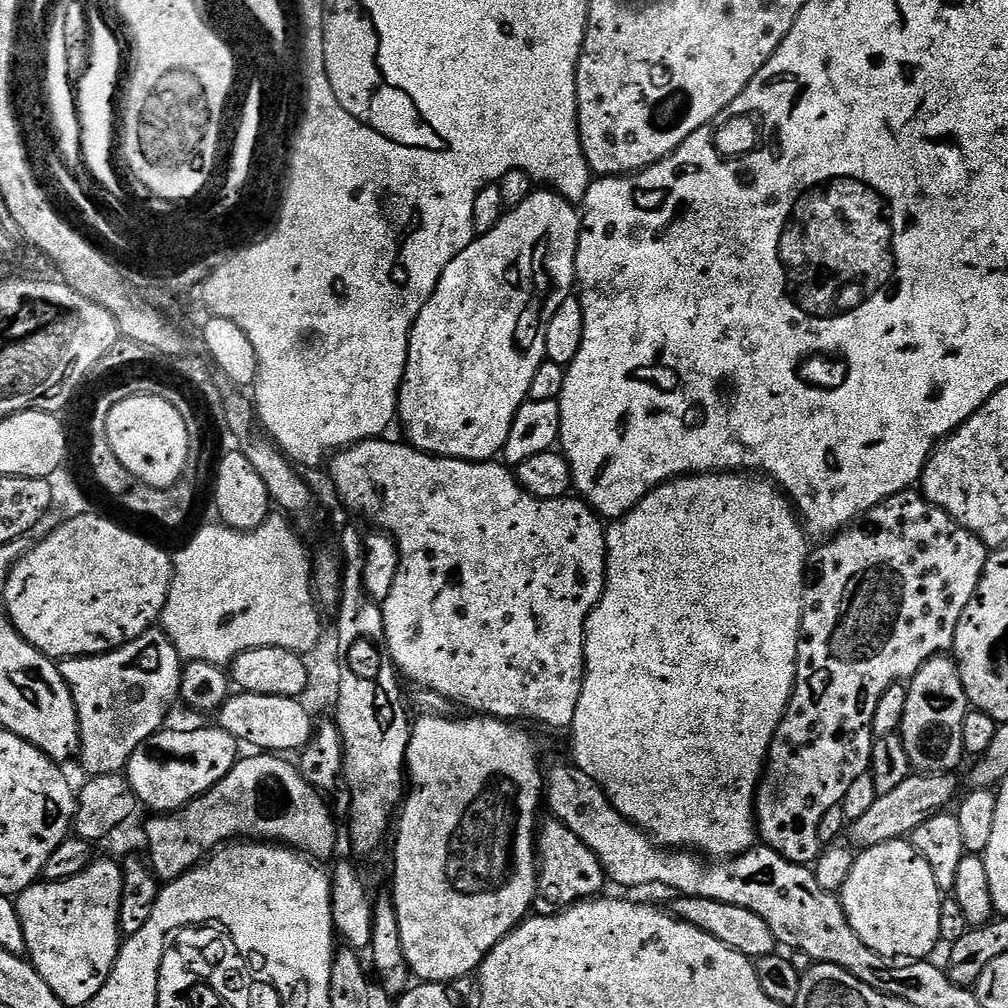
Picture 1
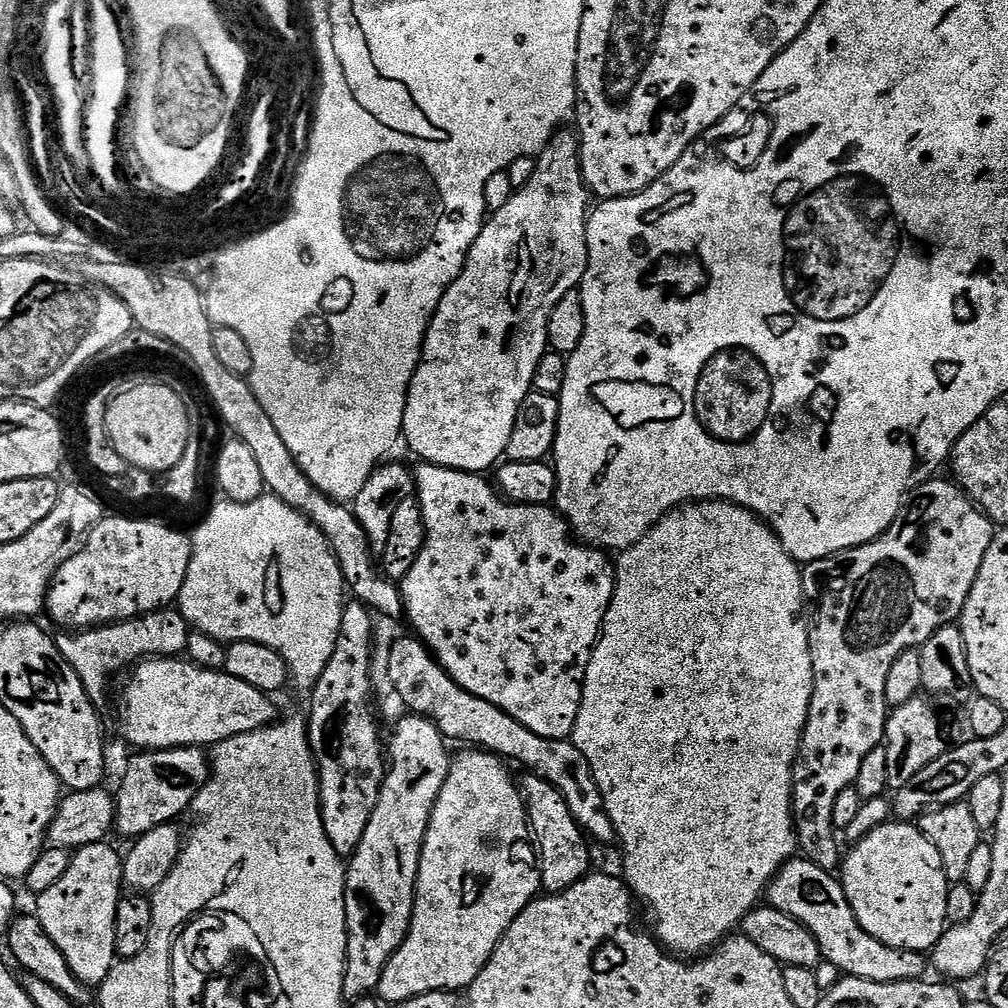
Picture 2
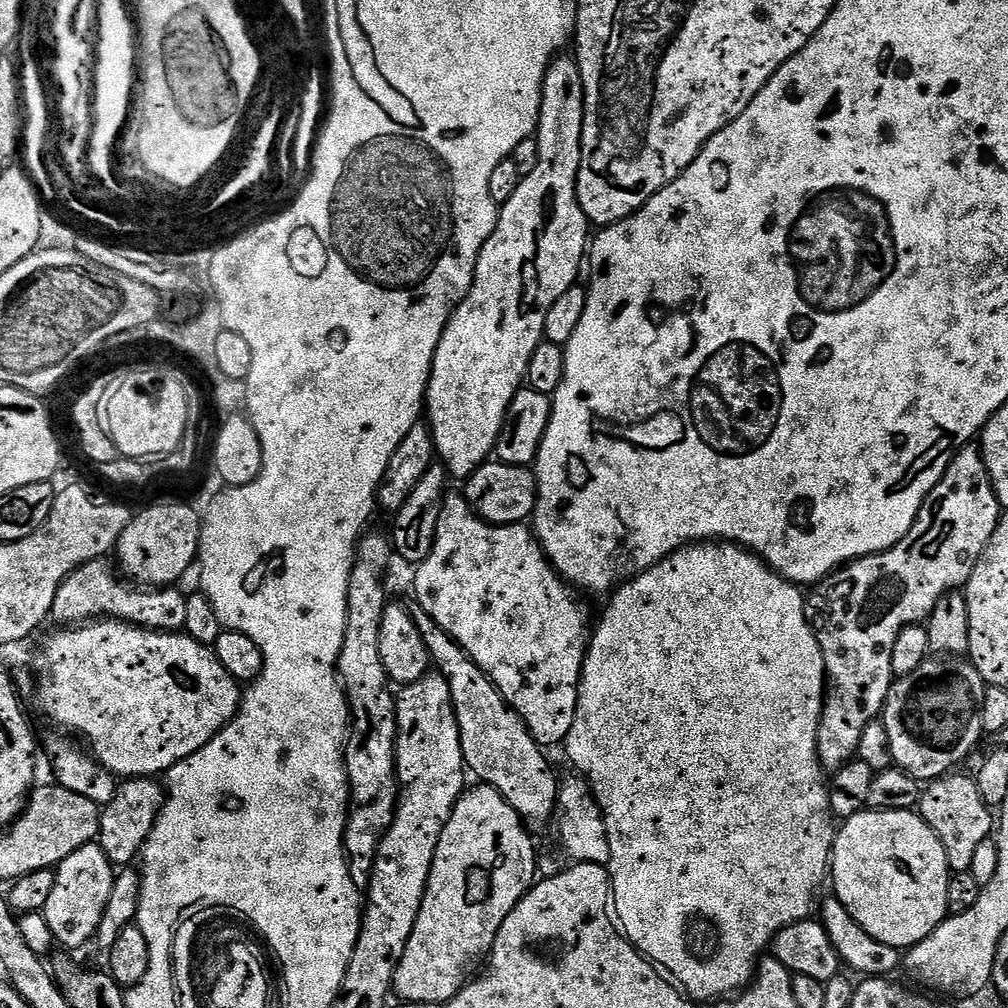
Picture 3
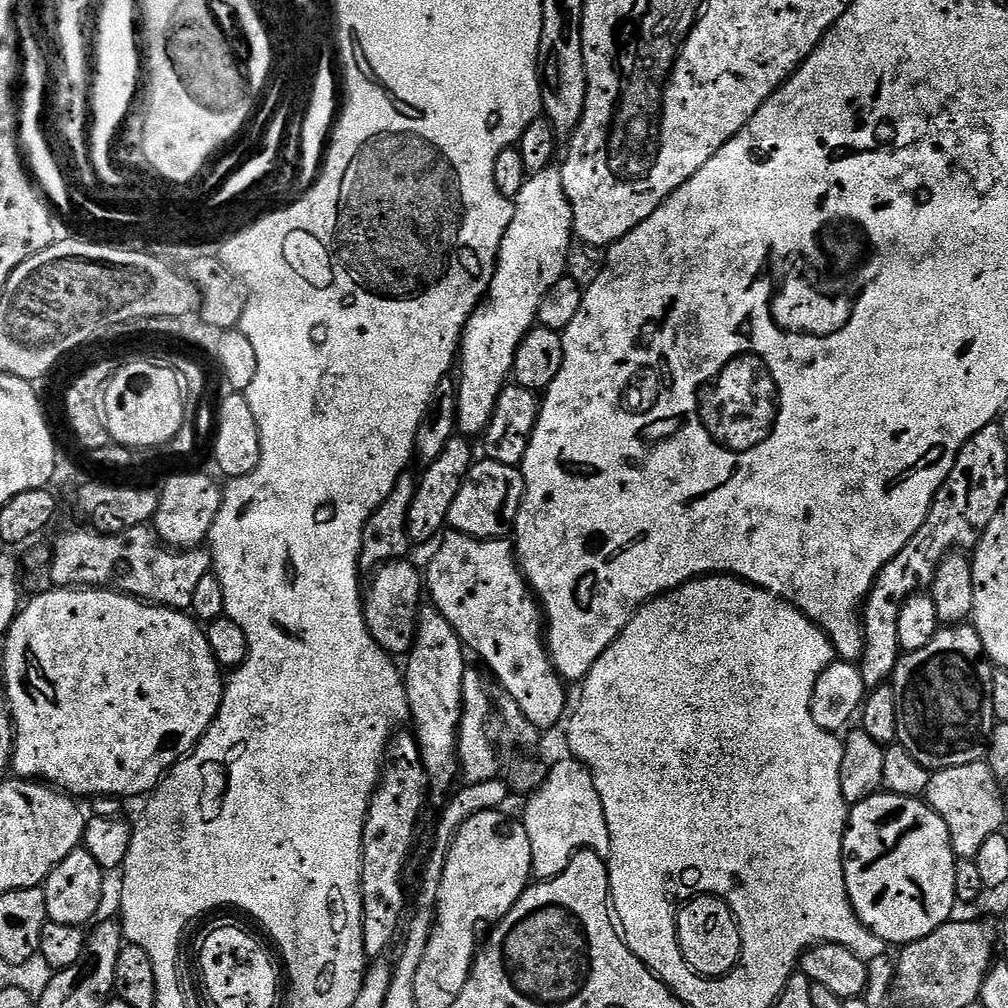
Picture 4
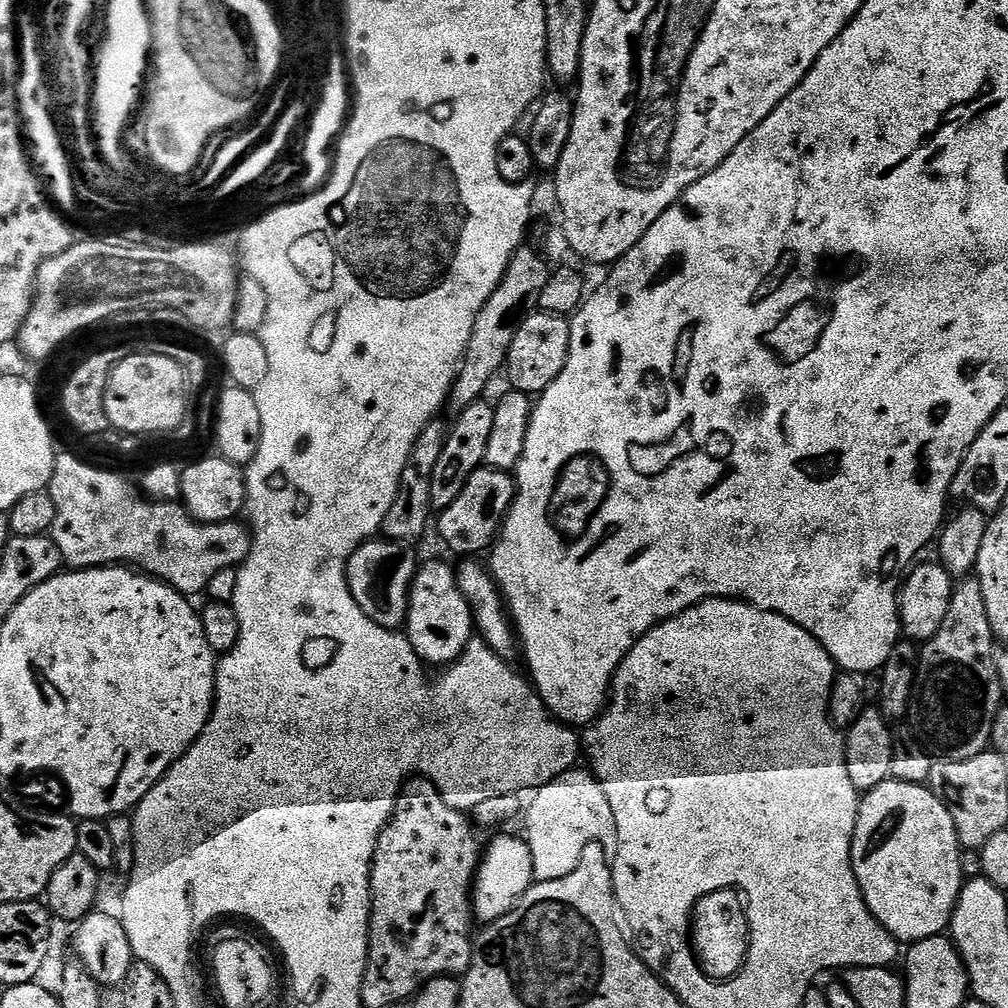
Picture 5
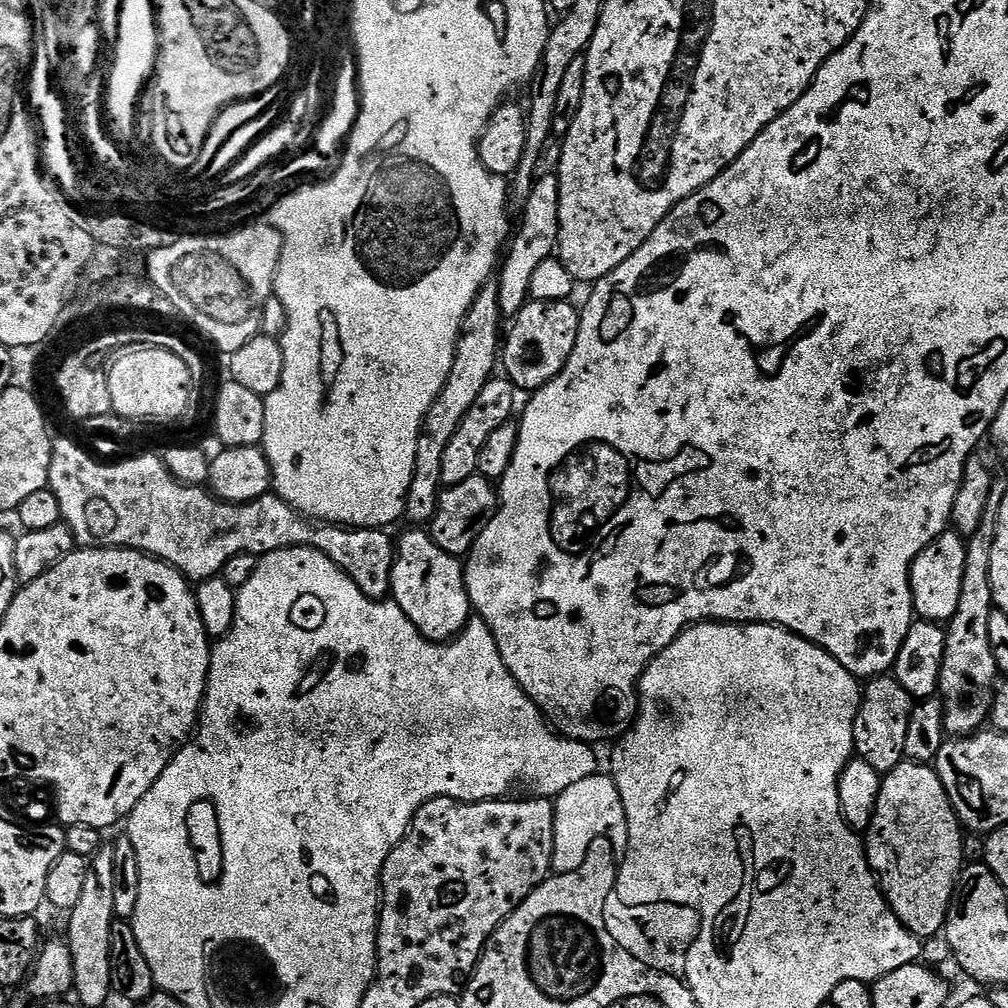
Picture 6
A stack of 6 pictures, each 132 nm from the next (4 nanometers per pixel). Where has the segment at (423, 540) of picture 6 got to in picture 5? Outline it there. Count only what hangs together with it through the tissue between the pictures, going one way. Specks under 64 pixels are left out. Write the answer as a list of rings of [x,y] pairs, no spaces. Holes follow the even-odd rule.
[[[432,560],[417,567],[416,576],[412,579],[412,592],[408,595],[406,635],[413,650],[428,666],[450,665],[464,653],[464,647],[474,638],[474,621],[472,608],[456,581],[453,565]]]

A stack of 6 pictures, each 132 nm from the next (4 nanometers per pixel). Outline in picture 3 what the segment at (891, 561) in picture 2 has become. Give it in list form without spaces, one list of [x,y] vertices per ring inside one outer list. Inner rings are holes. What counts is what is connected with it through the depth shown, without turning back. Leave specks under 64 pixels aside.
[[[966,447],[956,453],[938,486],[930,490],[924,505],[918,510],[914,526],[910,526],[902,542],[885,552],[852,561],[829,574],[807,593],[806,611],[824,659],[826,691],[818,726],[818,754],[821,764],[829,773],[835,774],[843,764],[856,756],[858,742],[862,742],[866,726],[870,726],[870,722],[877,720],[884,711],[894,683],[892,659],[898,634],[902,634],[902,630],[911,624],[923,625],[934,606],[938,606],[940,598],[967,585],[974,566],[978,566],[978,558],[982,558],[994,530],[1000,525],[1001,515],[1000,503],[984,465],[984,455],[979,447]]]

